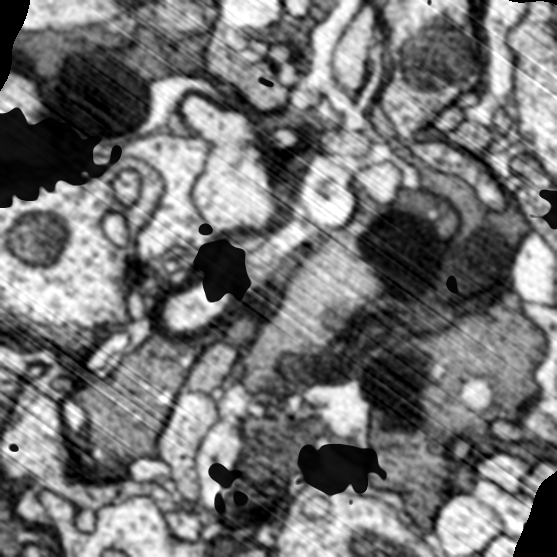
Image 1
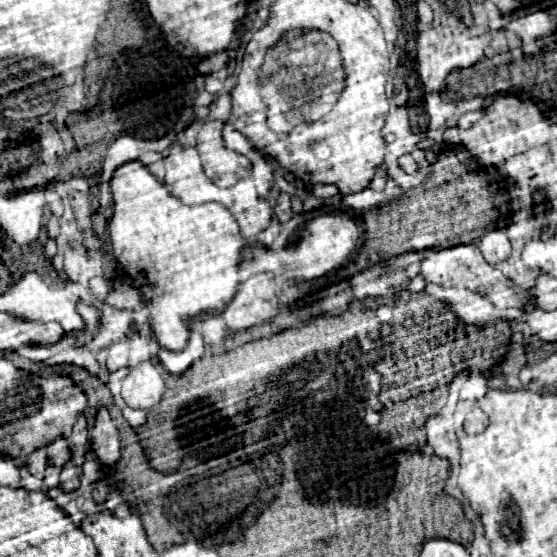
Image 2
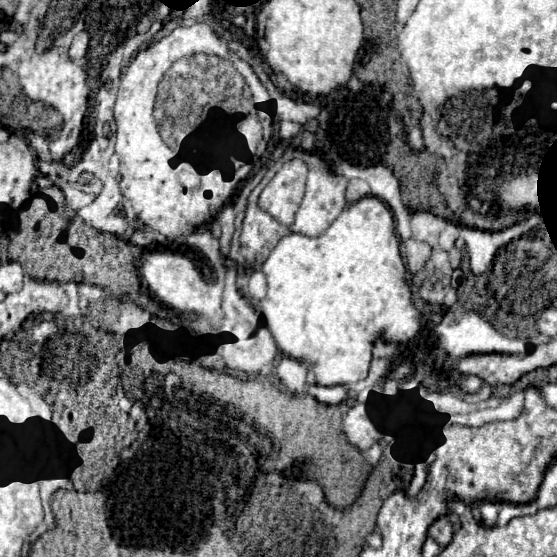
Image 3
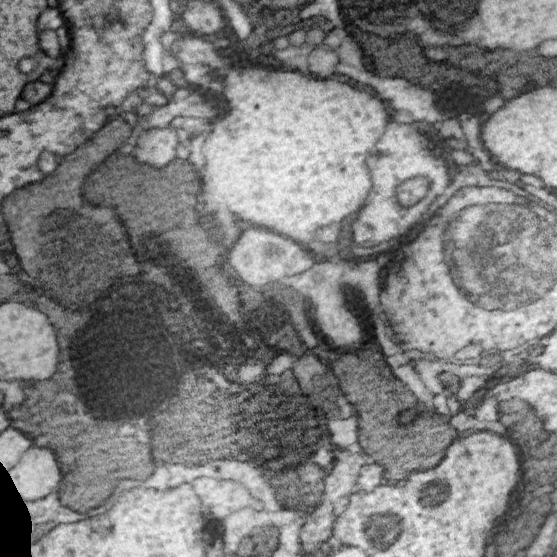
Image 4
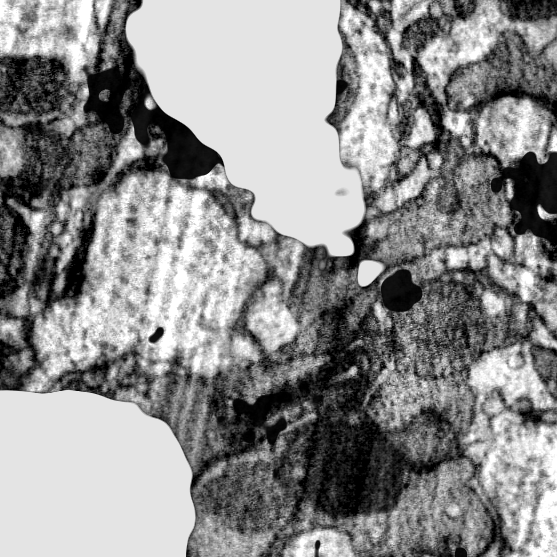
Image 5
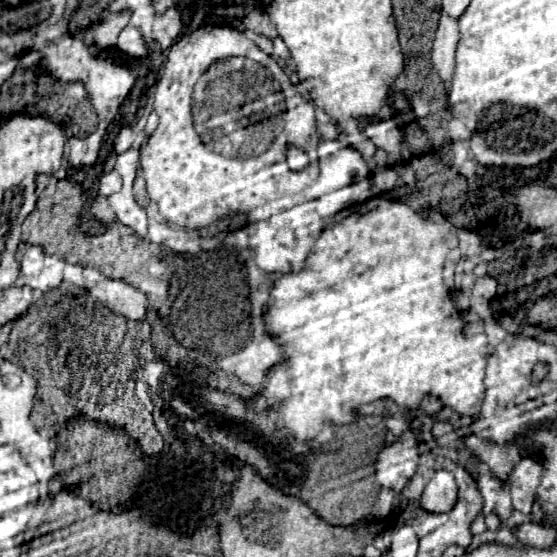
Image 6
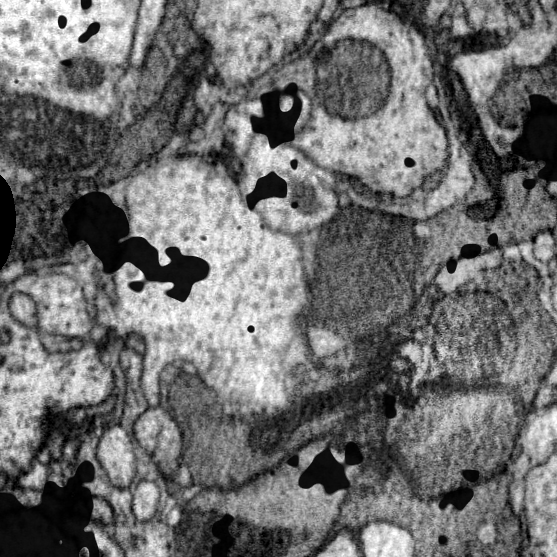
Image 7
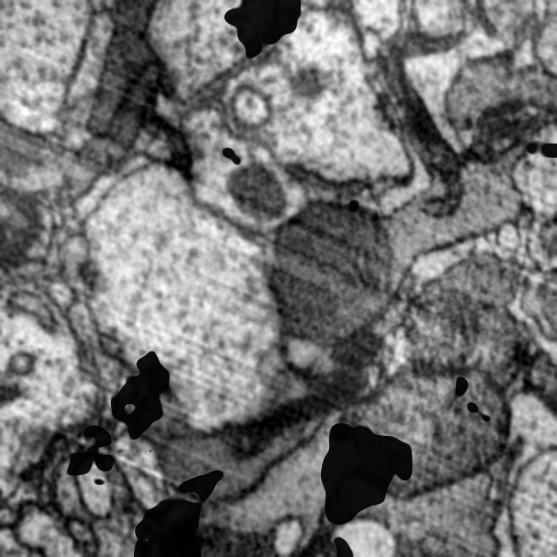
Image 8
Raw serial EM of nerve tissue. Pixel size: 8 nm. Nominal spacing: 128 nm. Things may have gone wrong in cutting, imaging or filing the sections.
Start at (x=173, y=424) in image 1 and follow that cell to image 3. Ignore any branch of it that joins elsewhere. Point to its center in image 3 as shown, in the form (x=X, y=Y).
(x=5, y=316)

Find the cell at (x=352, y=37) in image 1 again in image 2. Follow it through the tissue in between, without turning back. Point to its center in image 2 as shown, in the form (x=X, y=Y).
(x=4, y=332)

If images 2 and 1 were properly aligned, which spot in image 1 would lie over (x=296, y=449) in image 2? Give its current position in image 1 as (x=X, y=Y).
(x=398, y=345)

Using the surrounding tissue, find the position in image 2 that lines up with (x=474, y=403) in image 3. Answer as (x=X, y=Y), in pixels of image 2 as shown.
(x=33, y=370)

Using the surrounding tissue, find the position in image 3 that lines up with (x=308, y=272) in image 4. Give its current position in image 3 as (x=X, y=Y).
(x=219, y=304)

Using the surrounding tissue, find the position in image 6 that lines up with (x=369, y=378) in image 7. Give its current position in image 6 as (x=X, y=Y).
(x=192, y=406)

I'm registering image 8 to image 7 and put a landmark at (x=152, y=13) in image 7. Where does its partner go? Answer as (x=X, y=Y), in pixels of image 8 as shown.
(x=103, y=25)

